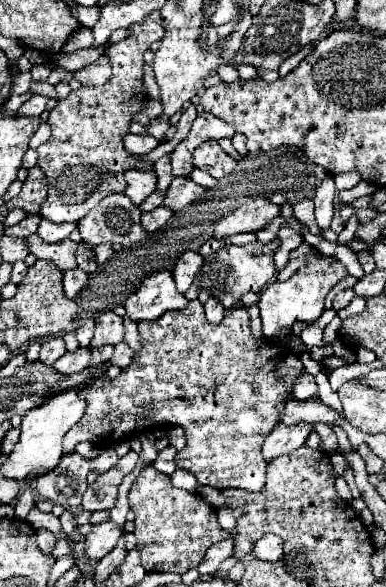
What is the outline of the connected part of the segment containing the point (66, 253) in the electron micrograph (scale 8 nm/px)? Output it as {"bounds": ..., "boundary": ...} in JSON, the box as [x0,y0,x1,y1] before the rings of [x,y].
{"bounds":[24,235,76,271],"boundary":[[[30,235],[24,239],[30,253],[36,255],[38,259],[48,259],[58,263],[60,271],[68,271],[76,267],[76,259],[74,259],[74,251],[76,251],[76,243],[70,239],[62,239],[58,243],[42,243],[42,239],[38,235]]]}

